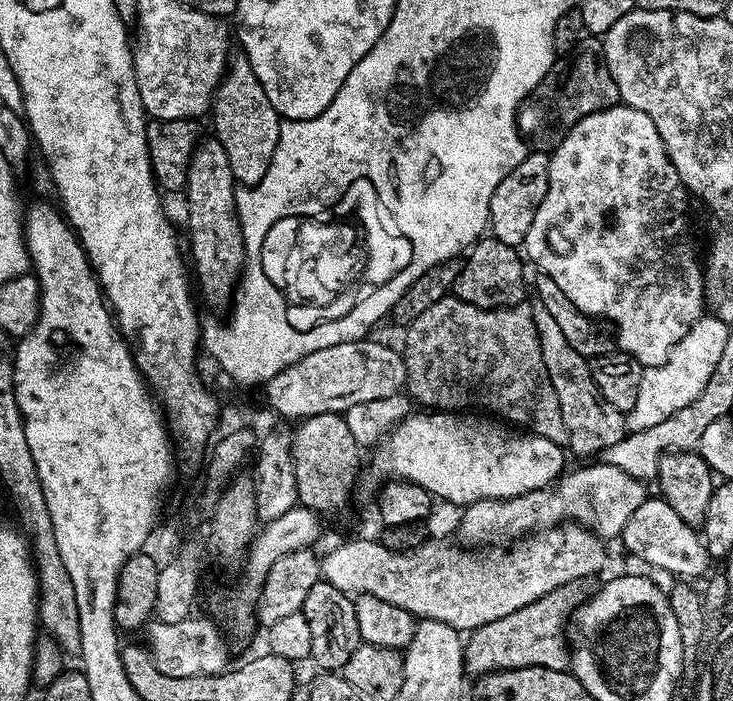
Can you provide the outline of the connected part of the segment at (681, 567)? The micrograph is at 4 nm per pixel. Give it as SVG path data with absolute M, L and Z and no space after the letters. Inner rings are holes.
M645 498L642 506L630 514L622 533L622 541L644 564L652 568L661 568L664 572L676 576L672 578L692 578L700 576L708 568L710 557L708 547L704 545L701 533L686 522L662 498Z

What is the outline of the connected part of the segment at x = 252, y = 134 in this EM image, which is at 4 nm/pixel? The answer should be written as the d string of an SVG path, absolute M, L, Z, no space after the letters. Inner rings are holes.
M243 54L231 61L224 79L220 81L216 99L212 101L211 116L216 127L215 139L226 150L226 158L230 158L230 170L237 185L251 186L262 182L266 170L270 170L270 162L278 146L282 117L276 113L274 106L270 106L266 90L262 90L258 78L252 73L250 62Z

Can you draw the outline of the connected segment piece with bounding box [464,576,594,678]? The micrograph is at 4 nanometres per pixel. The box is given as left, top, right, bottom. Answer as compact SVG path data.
M587 576L581 580L575 580L574 582L566 582L566 586L558 586L554 590L550 590L550 594L546 594L541 600L535 600L530 602L530 606L522 606L522 610L514 610L514 614L506 614L506 618L498 618L498 622L486 622L486 626L474 629L473 632L467 633L466 639L464 640L464 670L469 677L479 678L481 676L486 676L490 672L504 672L518 670L522 667L548 667L550 670L556 671L569 671L570 668L570 644L564 641L564 632L566 636L566 629L570 624L570 617L579 609L580 605L584 603L585 600L589 599L594 592L594 584L592 588L592 583L594 583L593 577Z

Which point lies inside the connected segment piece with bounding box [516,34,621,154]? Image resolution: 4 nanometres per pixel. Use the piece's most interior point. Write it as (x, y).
(579, 84)

